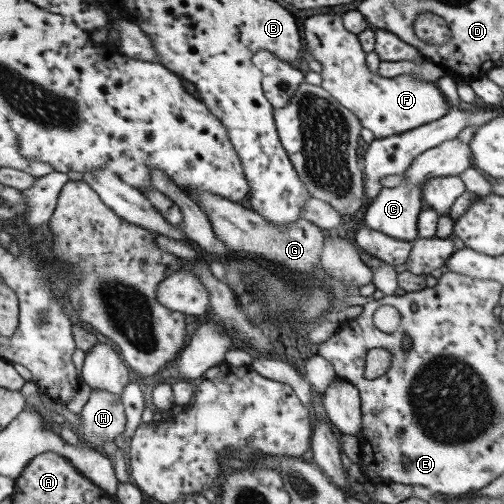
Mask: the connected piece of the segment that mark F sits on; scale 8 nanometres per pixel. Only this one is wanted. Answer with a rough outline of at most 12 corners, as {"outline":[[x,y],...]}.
{"outline":[[339,15],[303,22],[320,87],[374,139],[447,112],[437,83],[383,78]]}

